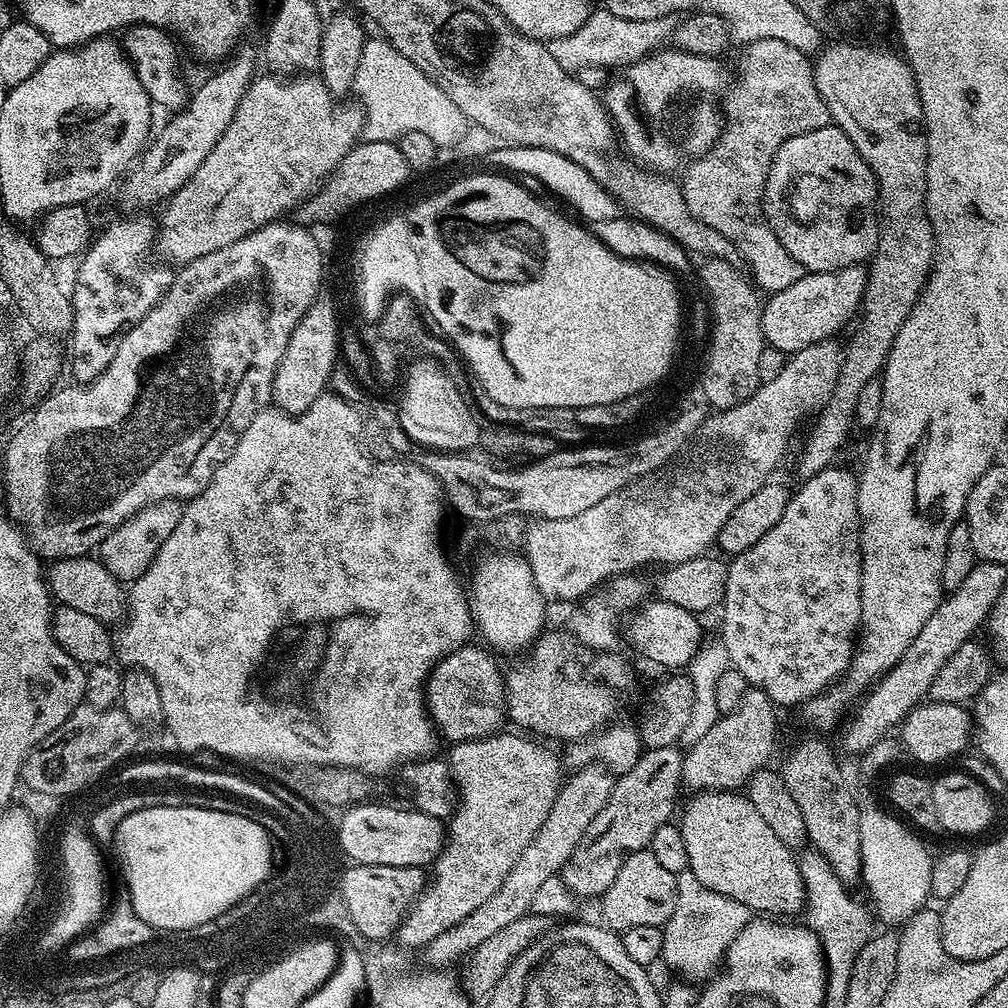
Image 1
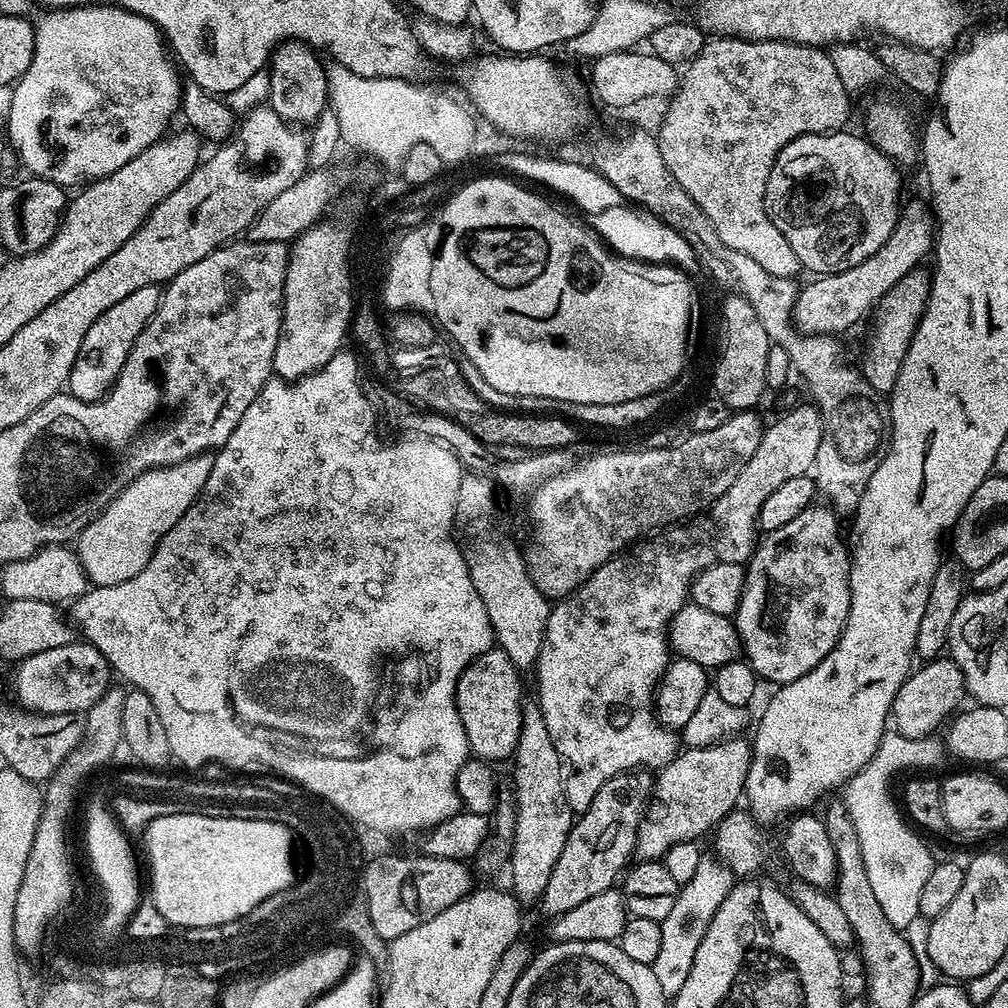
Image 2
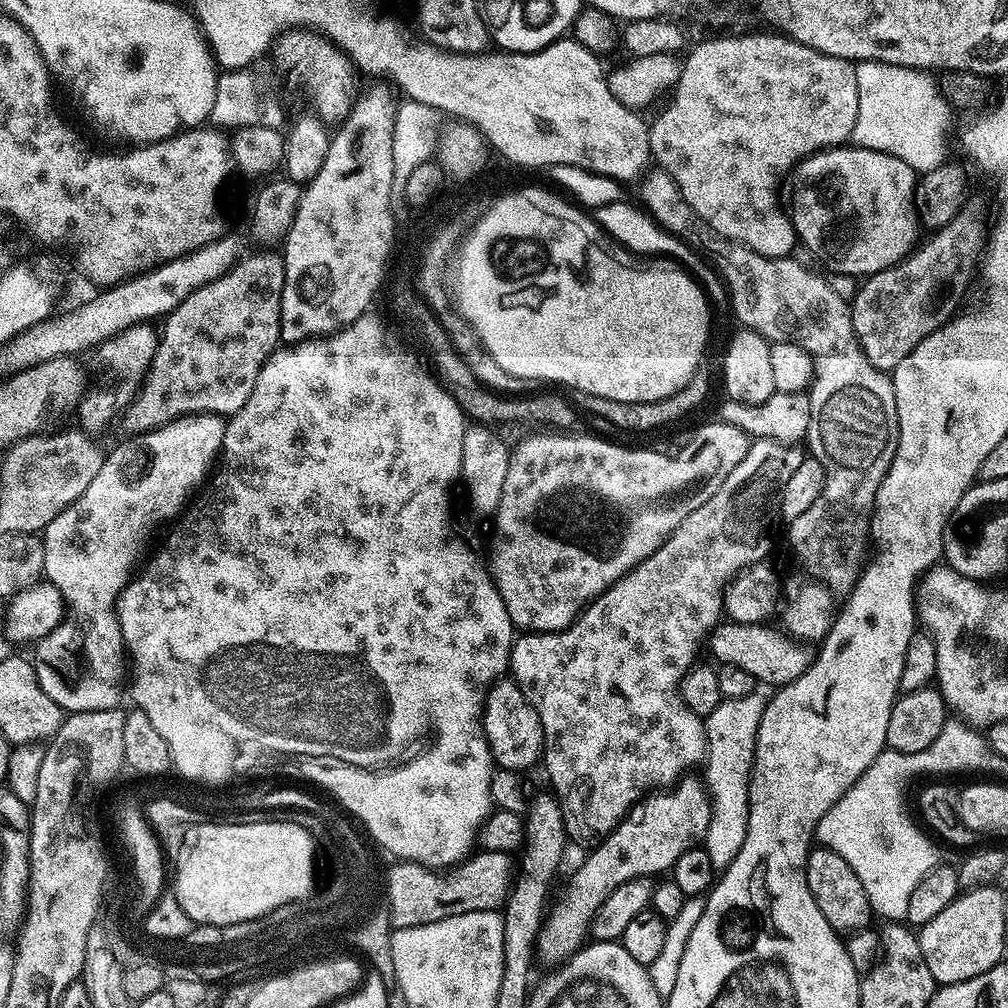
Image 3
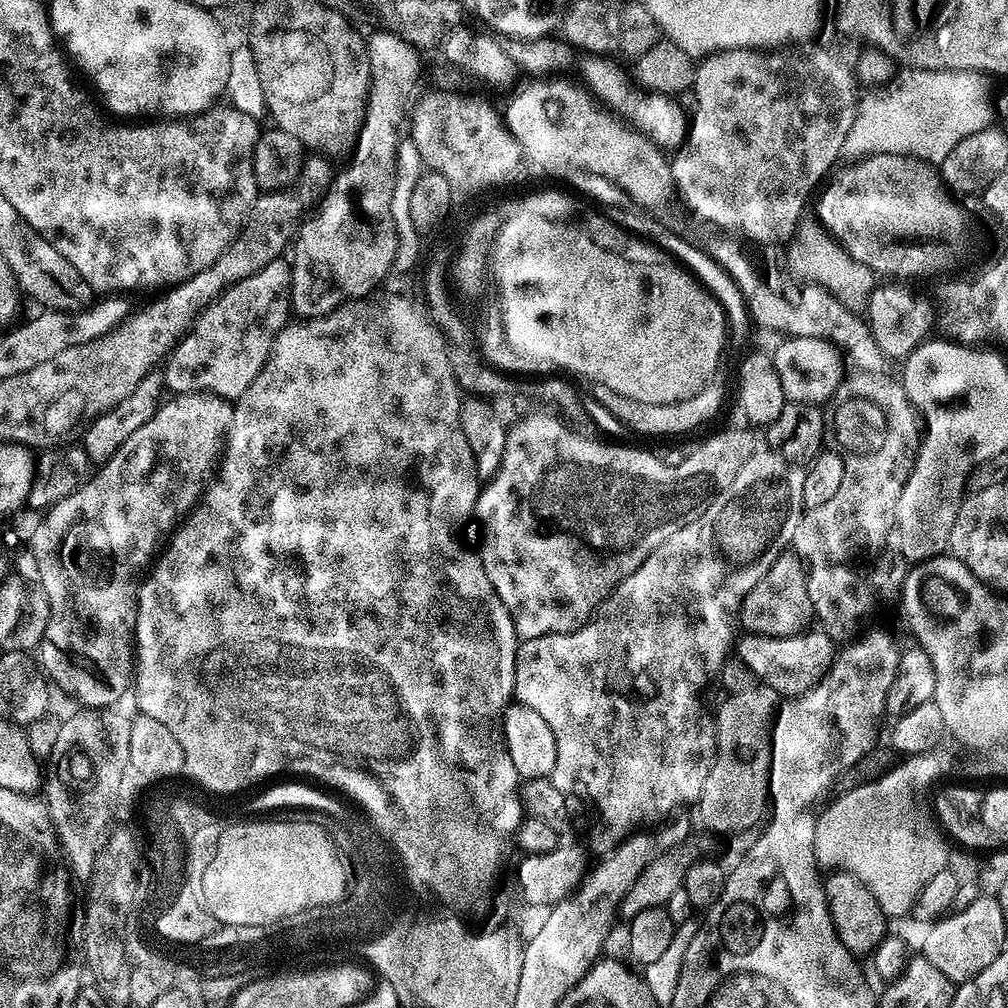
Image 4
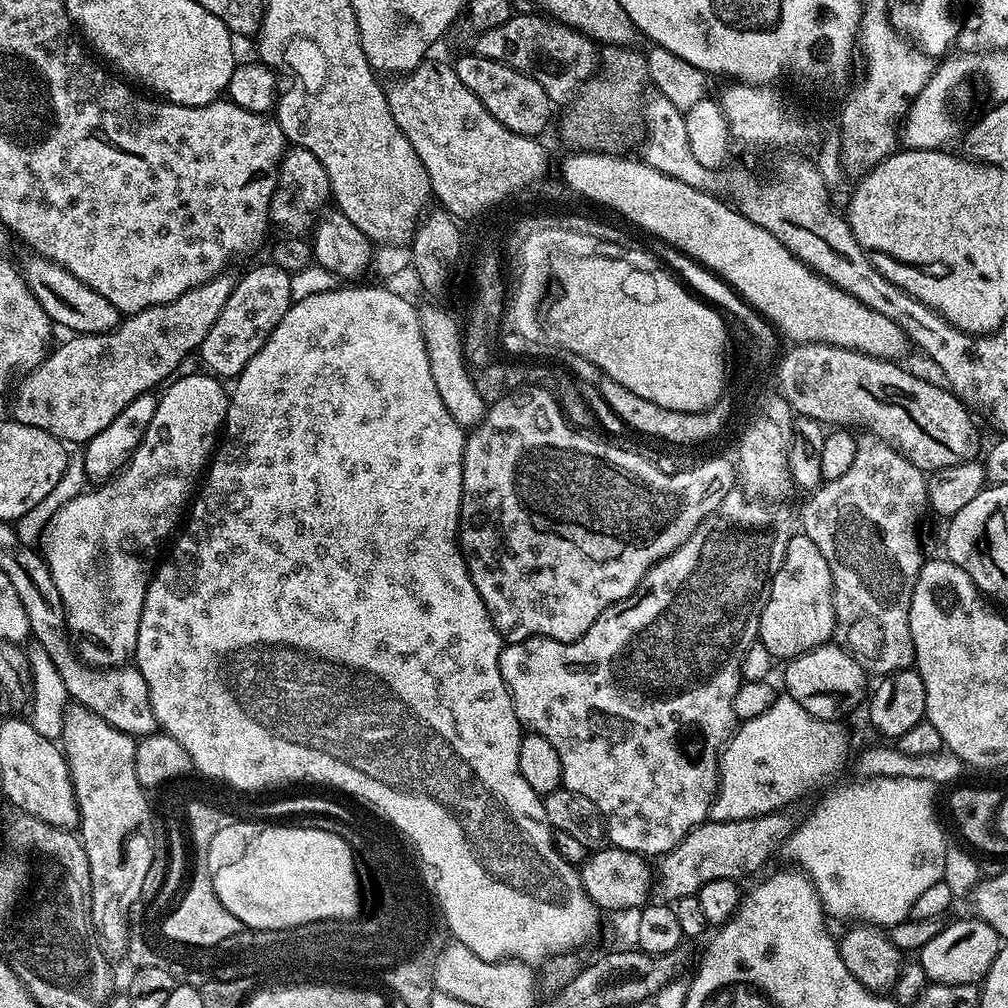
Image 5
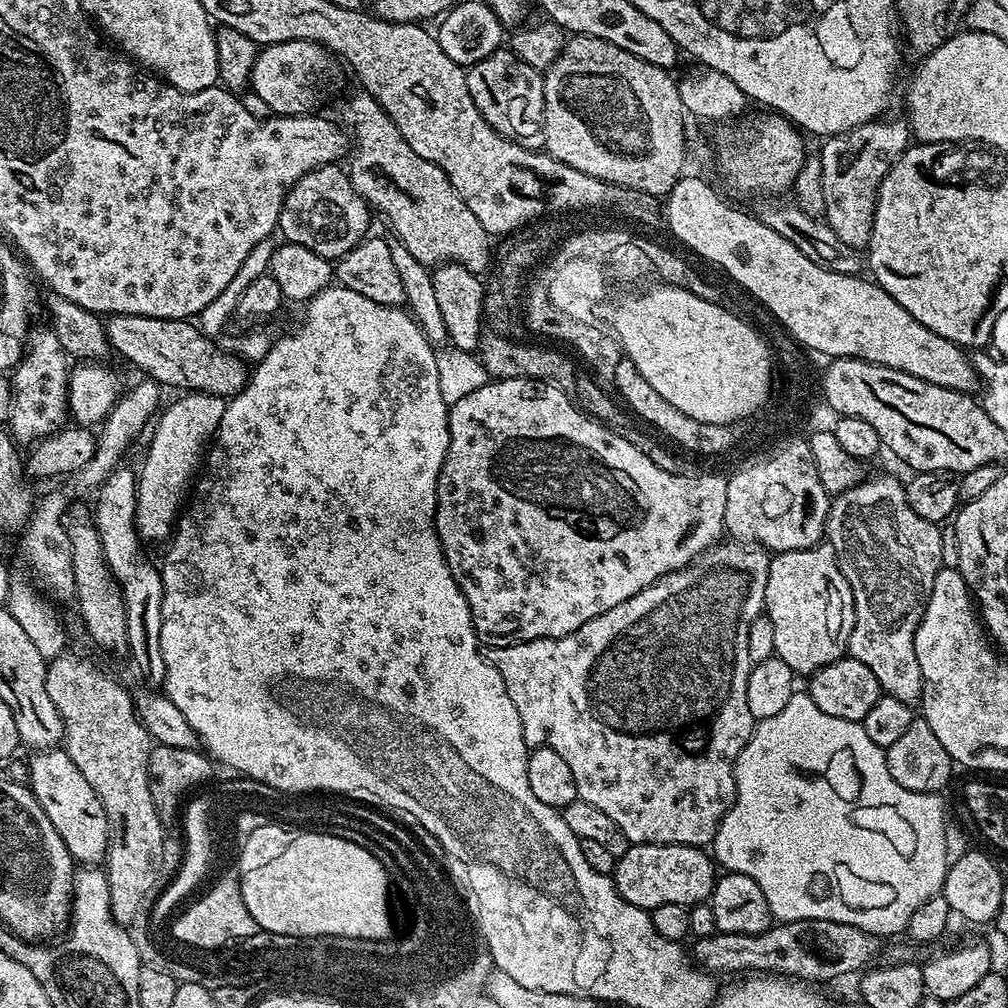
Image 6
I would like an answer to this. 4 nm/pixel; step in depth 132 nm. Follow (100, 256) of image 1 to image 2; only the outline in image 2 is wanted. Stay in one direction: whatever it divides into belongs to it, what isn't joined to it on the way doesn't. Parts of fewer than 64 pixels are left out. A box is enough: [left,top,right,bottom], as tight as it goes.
[66,284,161,404]

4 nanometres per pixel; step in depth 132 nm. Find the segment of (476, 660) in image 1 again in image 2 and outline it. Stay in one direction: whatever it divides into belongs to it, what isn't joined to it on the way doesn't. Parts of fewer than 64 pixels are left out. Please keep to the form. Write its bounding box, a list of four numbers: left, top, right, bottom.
[456,646,526,762]

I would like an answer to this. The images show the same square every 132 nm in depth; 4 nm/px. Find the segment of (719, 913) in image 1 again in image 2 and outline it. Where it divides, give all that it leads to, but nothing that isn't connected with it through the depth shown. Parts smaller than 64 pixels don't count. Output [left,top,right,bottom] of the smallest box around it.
[650,854,734,998]

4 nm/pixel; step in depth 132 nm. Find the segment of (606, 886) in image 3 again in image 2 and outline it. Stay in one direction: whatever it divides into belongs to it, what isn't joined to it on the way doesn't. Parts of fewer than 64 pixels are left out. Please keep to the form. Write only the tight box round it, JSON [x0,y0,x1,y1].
[635,738,752,861]

